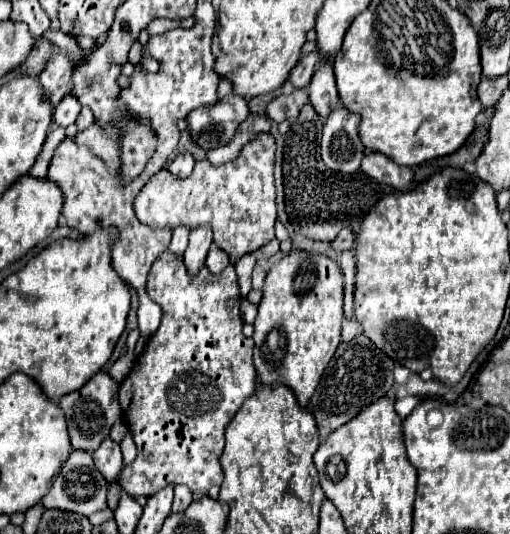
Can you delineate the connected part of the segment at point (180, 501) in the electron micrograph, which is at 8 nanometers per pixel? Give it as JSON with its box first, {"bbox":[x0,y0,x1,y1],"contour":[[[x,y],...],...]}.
{"bbox":[172,486,192,512],"contour":[[[176,486],[172,512],[184,512],[190,506],[190,502],[192,502],[192,492],[186,490],[186,486]]]}

